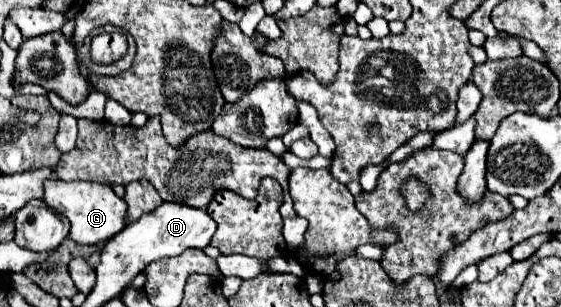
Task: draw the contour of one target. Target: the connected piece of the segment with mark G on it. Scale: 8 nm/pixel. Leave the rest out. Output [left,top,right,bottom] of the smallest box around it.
[44,181,126,245]

